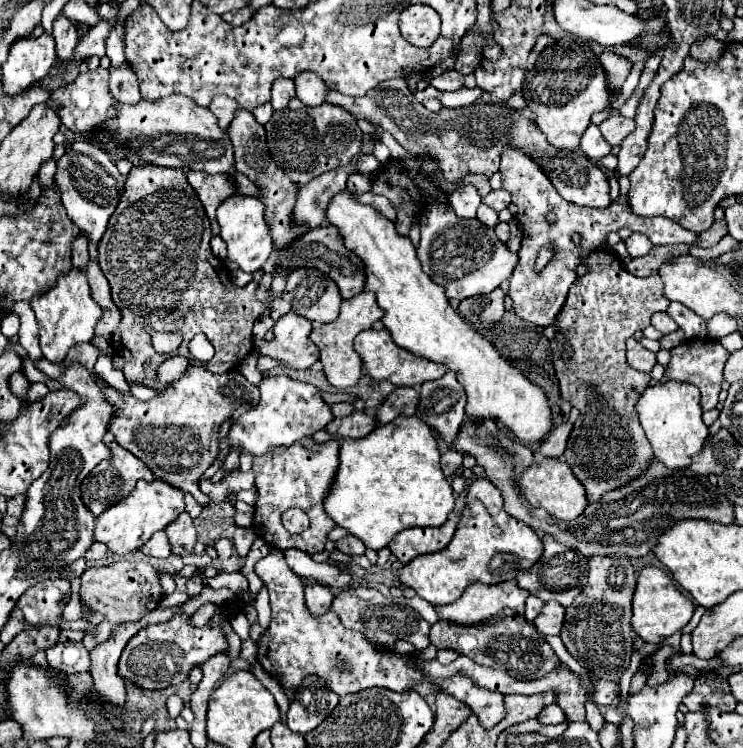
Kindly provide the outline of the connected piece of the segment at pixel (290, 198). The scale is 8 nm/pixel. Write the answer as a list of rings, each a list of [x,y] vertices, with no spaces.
[[[237,110],[235,118],[229,126],[229,138],[235,148],[235,168],[241,174],[245,174],[249,180],[257,182],[257,186],[261,188],[259,200],[265,206],[265,218],[267,218],[267,226],[271,230],[271,238],[275,242],[275,250],[283,250],[283,248],[291,246],[297,238],[301,238],[309,230],[307,230],[307,226],[291,226],[291,210],[295,206],[297,186],[295,186],[295,182],[291,182],[291,178],[287,178],[287,174],[271,158],[271,154],[267,150],[265,128],[253,118],[251,112]]]

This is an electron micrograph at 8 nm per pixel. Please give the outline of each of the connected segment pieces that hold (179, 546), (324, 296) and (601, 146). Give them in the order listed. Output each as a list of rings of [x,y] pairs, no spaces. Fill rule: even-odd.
[[[187,512],[179,514],[175,522],[169,522],[165,528],[165,534],[171,542],[171,552],[177,556],[189,556],[195,546],[195,526],[191,516]]]
[[[297,268],[289,274],[287,286],[283,290],[283,300],[291,304],[293,312],[301,314],[303,318],[307,318],[315,324],[327,324],[327,322],[335,320],[339,316],[339,306],[341,306],[341,296],[339,296],[337,284],[313,268]]]
[[[589,124],[589,128],[583,132],[583,138],[581,138],[581,150],[587,158],[597,162],[611,152],[611,144],[601,136],[595,124]]]

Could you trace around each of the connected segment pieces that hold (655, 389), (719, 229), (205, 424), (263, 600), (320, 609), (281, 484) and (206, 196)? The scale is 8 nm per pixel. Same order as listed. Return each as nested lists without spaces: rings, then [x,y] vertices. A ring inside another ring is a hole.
[[[659,382],[655,386],[649,386],[639,402],[637,402],[637,414],[641,420],[641,426],[651,442],[653,454],[663,466],[667,468],[685,468],[691,464],[691,456],[699,454],[707,436],[709,428],[701,420],[701,404],[699,404],[699,388],[689,382]]]
[[[715,220],[709,230],[705,230],[703,234],[699,234],[699,244],[697,244],[697,246],[701,246],[701,248],[711,248],[711,246],[715,246],[715,244],[727,234],[725,226],[727,226],[725,220]]]
[[[189,366],[179,380],[165,388],[165,392],[147,402],[141,402],[131,394],[121,394],[111,386],[103,386],[101,390],[115,408],[109,422],[109,432],[115,436],[115,442],[143,460],[157,480],[169,482],[191,494],[203,508],[209,506],[211,500],[199,490],[199,478],[217,458],[219,426],[231,418],[235,408],[257,404],[259,388],[249,384],[243,374],[225,372],[219,376],[201,366]]]
[[[263,583],[263,588],[257,595],[254,607],[258,613],[258,623],[263,627],[267,628],[271,621],[271,608],[269,603],[269,594],[266,586]]]
[[[309,582],[305,586],[305,600],[307,600],[307,608],[311,610],[311,614],[325,614],[331,608],[331,600],[333,600],[333,592],[329,590],[329,586],[323,586],[319,582]]]
[[[303,438],[303,442],[295,442],[295,446],[287,446],[287,450],[279,450],[279,454],[263,454],[263,458],[253,458],[255,472],[255,488],[257,488],[257,504],[255,504],[255,520],[253,530],[259,538],[263,538],[269,546],[285,550],[297,548],[303,552],[323,552],[327,542],[327,532],[335,528],[335,522],[323,512],[323,498],[333,484],[335,472],[339,466],[339,442],[329,440],[323,444],[313,442],[311,438]],[[289,508],[301,508],[311,518],[311,526],[301,534],[291,534],[281,524],[281,514]]]
[[[189,172],[187,182],[195,188],[207,218],[211,220],[211,234],[217,236],[217,220],[215,220],[215,208],[227,200],[231,194],[235,194],[235,186],[231,186],[231,178],[227,174],[205,174],[205,172]],[[233,188],[233,190],[231,190]]]

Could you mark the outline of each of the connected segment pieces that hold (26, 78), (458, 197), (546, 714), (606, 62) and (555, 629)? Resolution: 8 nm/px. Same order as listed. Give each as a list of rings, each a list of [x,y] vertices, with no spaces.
[[[51,34],[39,38],[21,38],[11,46],[7,62],[1,66],[1,84],[7,96],[25,92],[31,84],[43,80],[55,64],[55,40]]]
[[[465,184],[465,186],[459,186],[455,190],[455,194],[449,196],[449,204],[453,206],[453,210],[459,218],[475,218],[475,212],[481,204],[481,196],[475,190],[475,186]]]
[[[555,704],[543,708],[541,714],[539,714],[539,722],[545,724],[545,726],[549,726],[549,724],[563,724],[565,720],[567,720],[567,718],[565,718],[563,710],[561,710],[559,706],[555,706]]]
[[[603,52],[601,54],[601,64],[607,72],[607,78],[611,80],[613,88],[621,88],[621,84],[625,82],[629,70],[631,70],[631,62],[619,54],[613,54],[613,52]]]
[[[547,602],[543,606],[543,610],[539,612],[539,616],[533,620],[533,626],[543,636],[559,634],[561,626],[563,626],[563,616],[565,616],[565,608],[563,606],[559,606],[557,602]]]

